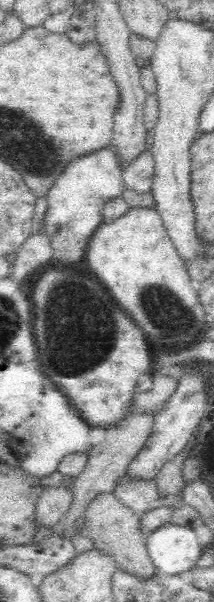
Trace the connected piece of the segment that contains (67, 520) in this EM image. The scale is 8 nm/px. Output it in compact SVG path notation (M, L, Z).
M140 410L133 411L124 421L117 427L106 428L105 437L98 445L91 447L88 455L88 463L86 467L74 478L73 492L74 499L70 505L70 509L62 517L61 524L56 524L52 527L52 533L62 535L62 527L72 527L77 524L86 512L86 508L94 498L102 493L112 494L116 481L125 475L125 469L132 461L132 458L143 448L143 445L148 441L148 437L152 433L152 425L156 419L156 410Z

